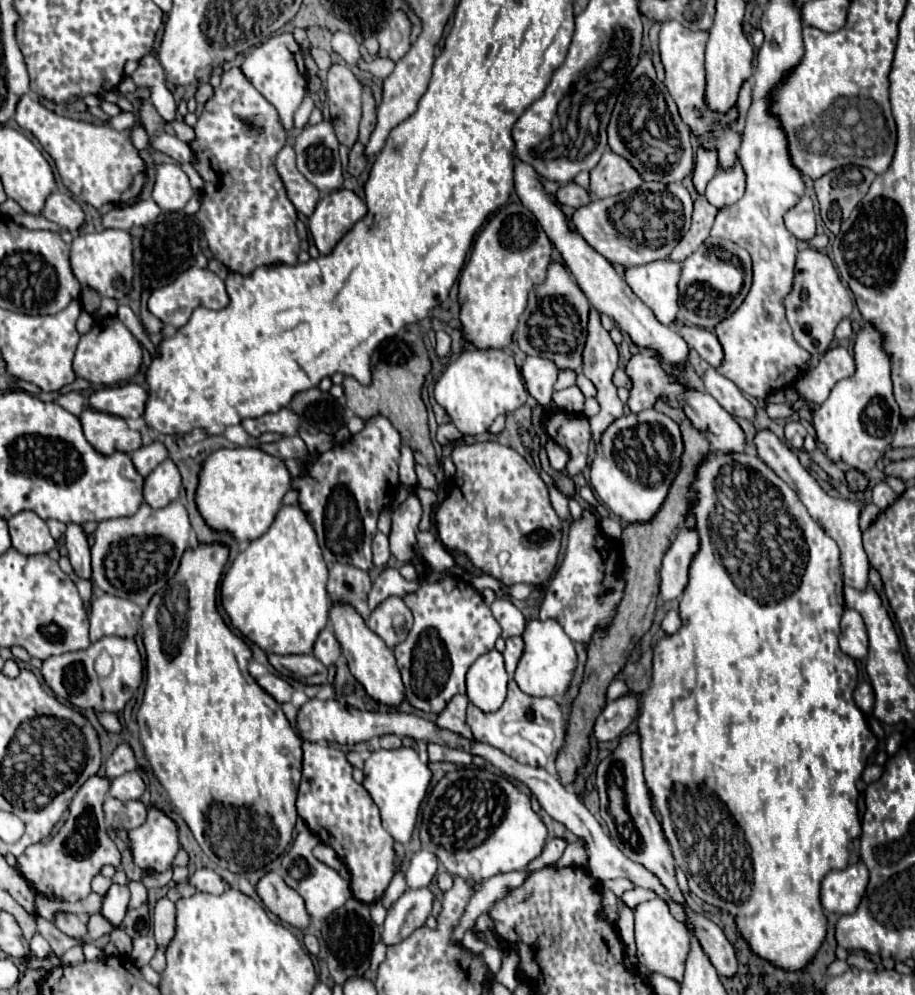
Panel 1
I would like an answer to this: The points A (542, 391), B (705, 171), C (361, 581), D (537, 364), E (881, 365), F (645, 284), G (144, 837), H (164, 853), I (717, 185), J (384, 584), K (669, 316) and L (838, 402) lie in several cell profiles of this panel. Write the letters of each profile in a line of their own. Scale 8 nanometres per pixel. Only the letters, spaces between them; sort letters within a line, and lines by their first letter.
A D
B
C
E L
F K
G H
I
J

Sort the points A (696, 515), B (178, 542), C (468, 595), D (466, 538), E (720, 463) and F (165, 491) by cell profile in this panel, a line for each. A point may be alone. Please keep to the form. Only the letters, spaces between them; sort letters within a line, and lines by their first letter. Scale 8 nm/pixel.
A E
B
C
D
F

